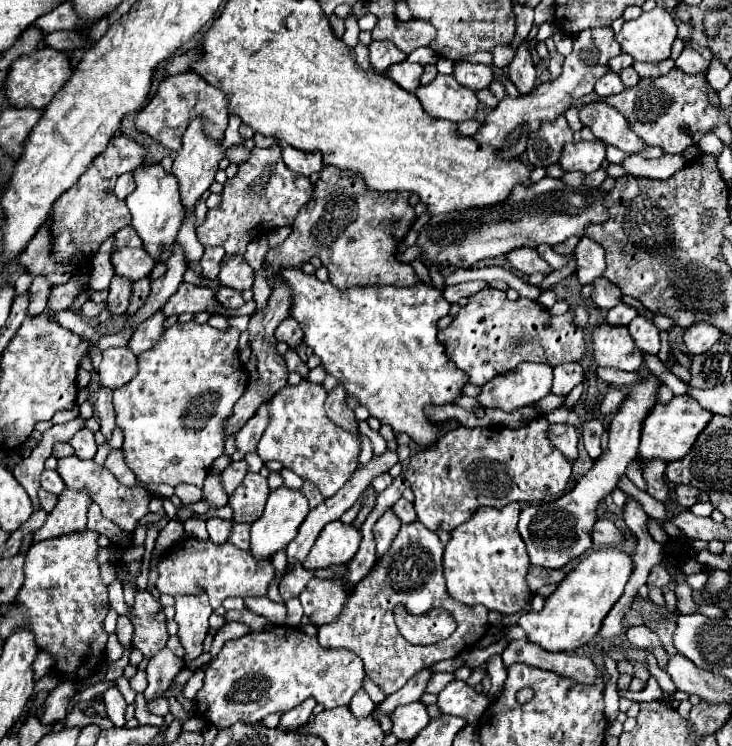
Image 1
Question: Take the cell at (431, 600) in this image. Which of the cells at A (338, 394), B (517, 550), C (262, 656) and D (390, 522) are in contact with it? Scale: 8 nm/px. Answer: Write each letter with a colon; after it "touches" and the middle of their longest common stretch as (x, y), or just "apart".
A: apart
B: touches (448, 590)
C: touches (343, 648)
D: touches (391, 543)

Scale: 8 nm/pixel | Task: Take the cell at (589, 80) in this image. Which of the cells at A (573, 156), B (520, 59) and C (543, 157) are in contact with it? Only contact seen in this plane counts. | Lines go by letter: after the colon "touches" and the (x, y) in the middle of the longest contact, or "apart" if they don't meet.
A: apart
B: touches (531, 91)
C: touches (539, 127)

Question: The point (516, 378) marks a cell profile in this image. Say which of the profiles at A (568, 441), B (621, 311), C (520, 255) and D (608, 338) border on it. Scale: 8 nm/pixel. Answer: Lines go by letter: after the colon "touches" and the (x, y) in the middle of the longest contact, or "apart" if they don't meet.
A: apart
B: apart
C: apart
D: apart

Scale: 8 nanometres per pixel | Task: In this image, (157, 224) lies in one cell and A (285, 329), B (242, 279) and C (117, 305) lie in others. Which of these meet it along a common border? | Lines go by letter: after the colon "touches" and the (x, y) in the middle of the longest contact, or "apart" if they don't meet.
A: apart
B: apart
C: apart

